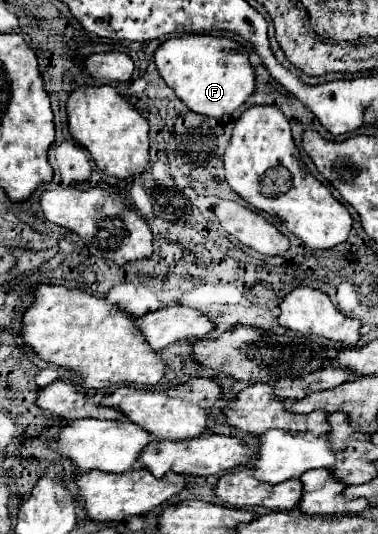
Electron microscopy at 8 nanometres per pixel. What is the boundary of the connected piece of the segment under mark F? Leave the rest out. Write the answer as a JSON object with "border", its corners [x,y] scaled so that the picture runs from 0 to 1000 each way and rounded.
{"border":[[[489,64],[447,71],[410,94],[410,120],[484,195],[542,217],[616,213],[675,169],[675,127],[659,116],[659,101],[638,82],[595,67]]]}

